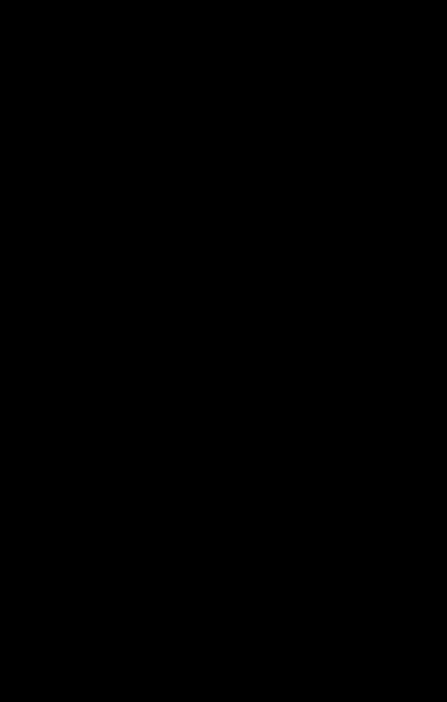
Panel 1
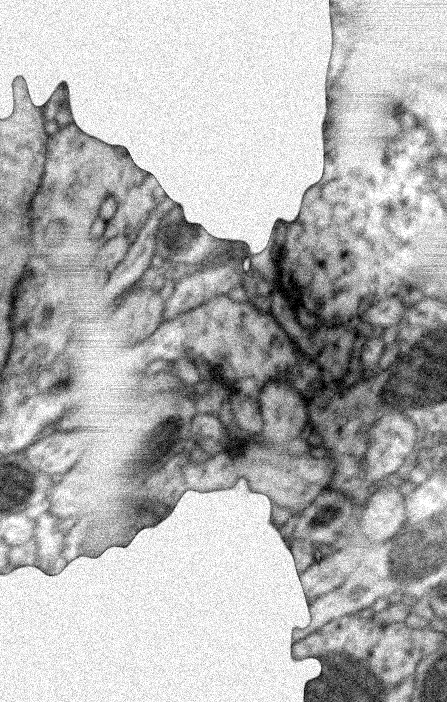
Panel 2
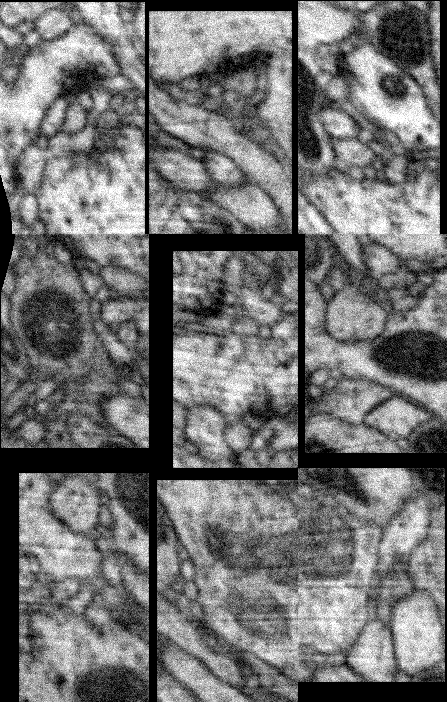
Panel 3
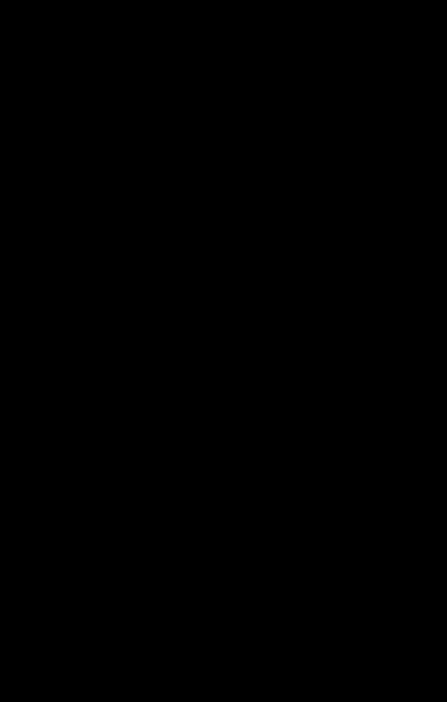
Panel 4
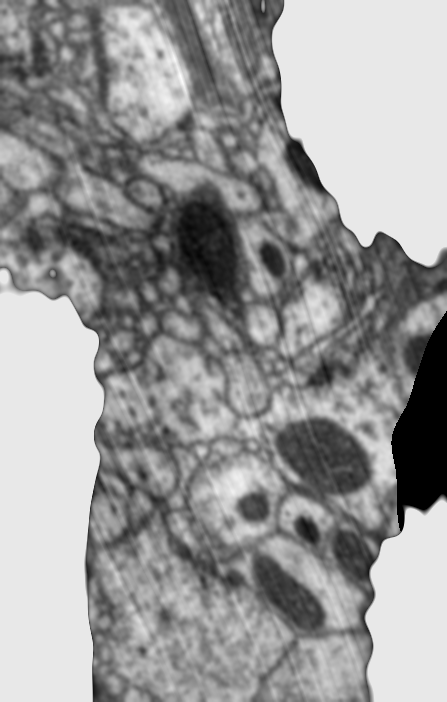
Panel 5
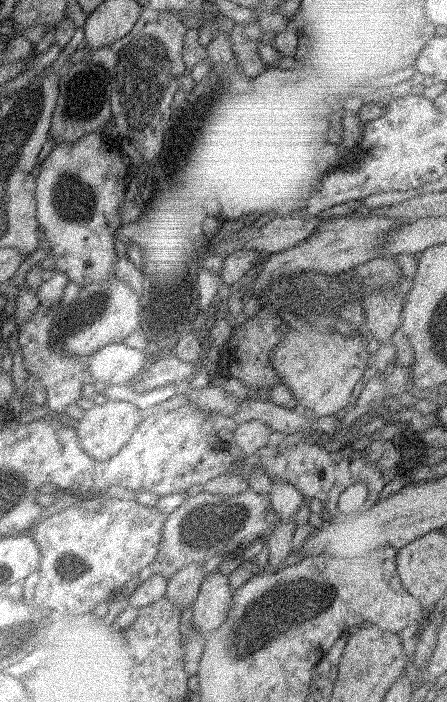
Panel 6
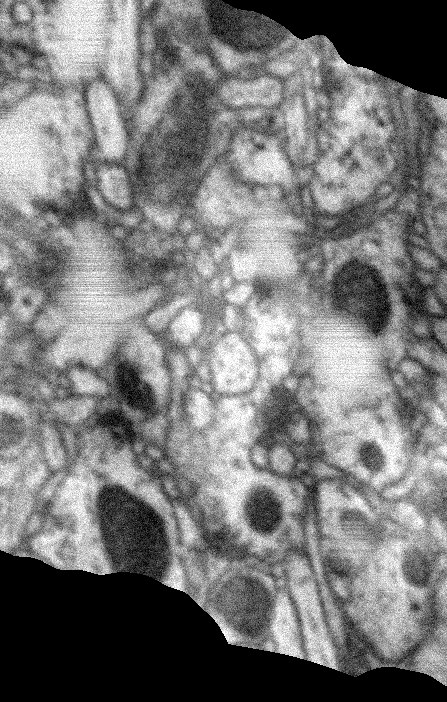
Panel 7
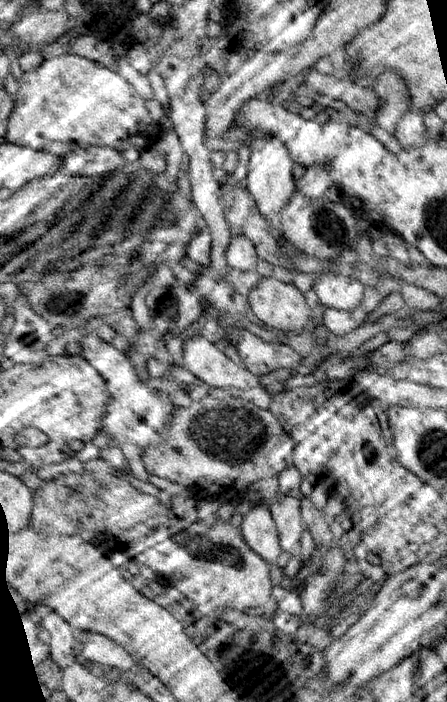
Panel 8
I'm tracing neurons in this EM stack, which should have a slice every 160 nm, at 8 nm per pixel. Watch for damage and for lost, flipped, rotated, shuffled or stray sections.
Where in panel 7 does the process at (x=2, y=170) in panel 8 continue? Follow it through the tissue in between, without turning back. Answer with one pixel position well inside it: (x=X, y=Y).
(x=111, y=133)

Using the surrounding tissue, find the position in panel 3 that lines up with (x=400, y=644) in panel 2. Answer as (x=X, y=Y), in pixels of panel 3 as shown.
(x=43, y=631)

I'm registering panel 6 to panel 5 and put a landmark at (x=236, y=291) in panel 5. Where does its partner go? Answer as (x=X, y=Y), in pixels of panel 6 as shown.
(x=137, y=339)

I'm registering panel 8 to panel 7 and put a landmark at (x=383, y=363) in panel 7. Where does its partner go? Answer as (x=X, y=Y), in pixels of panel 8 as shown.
(x=291, y=448)

